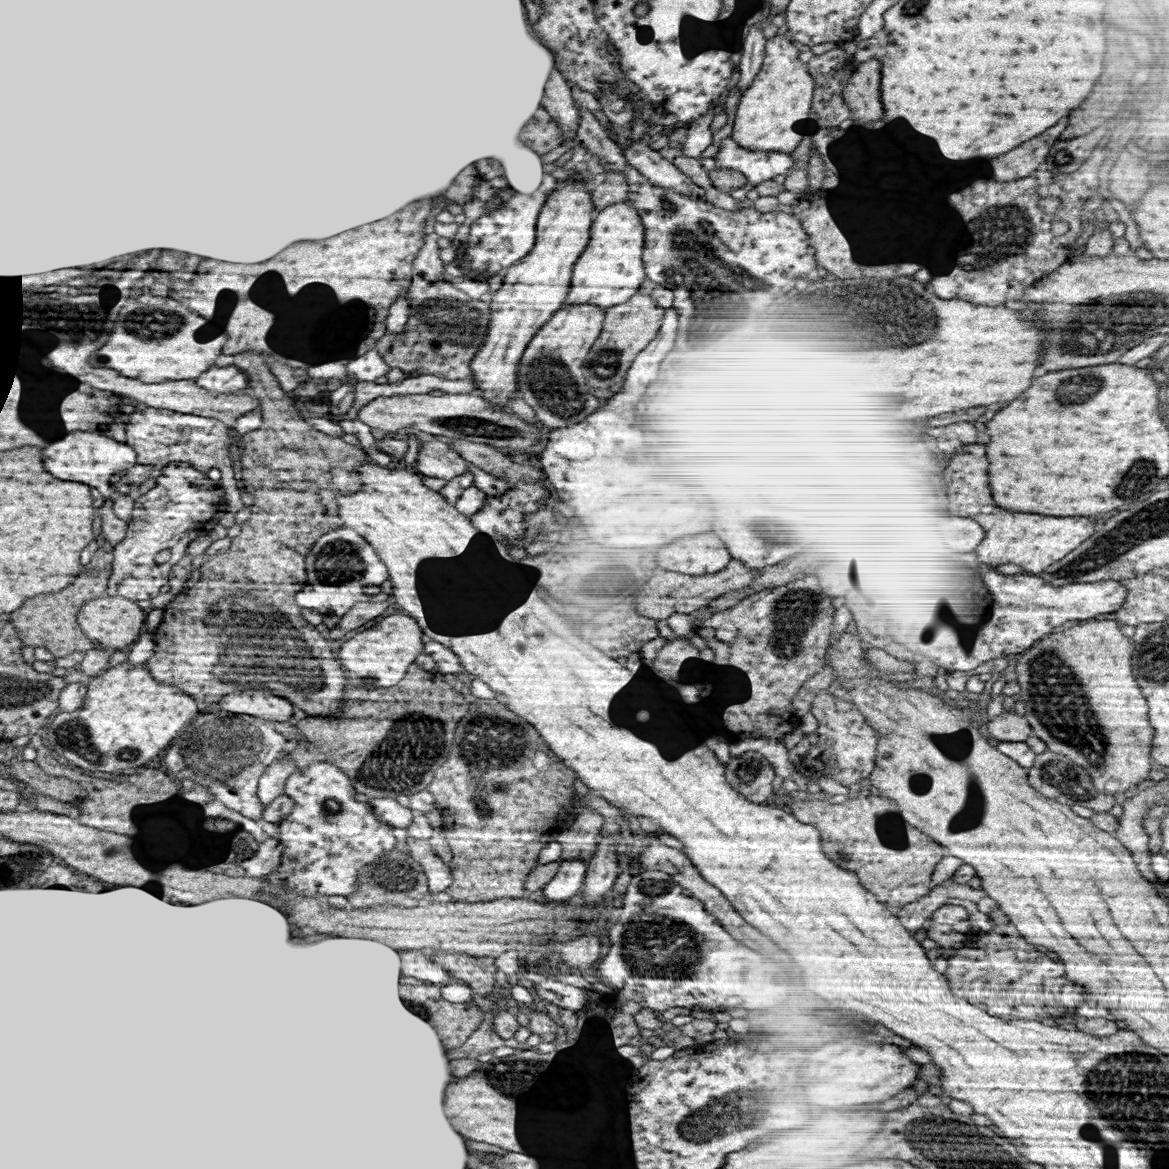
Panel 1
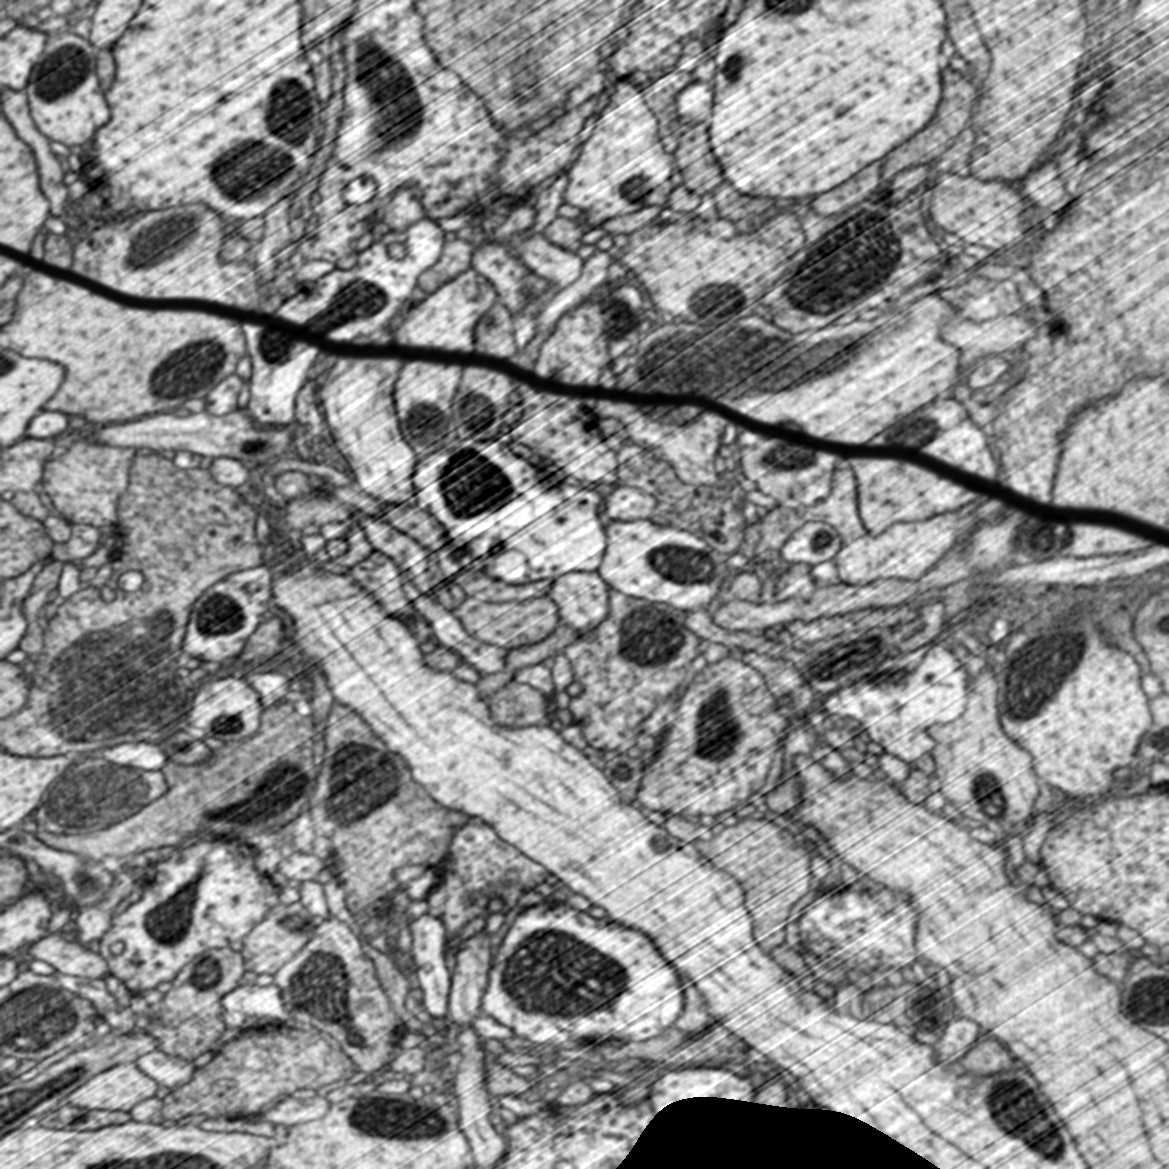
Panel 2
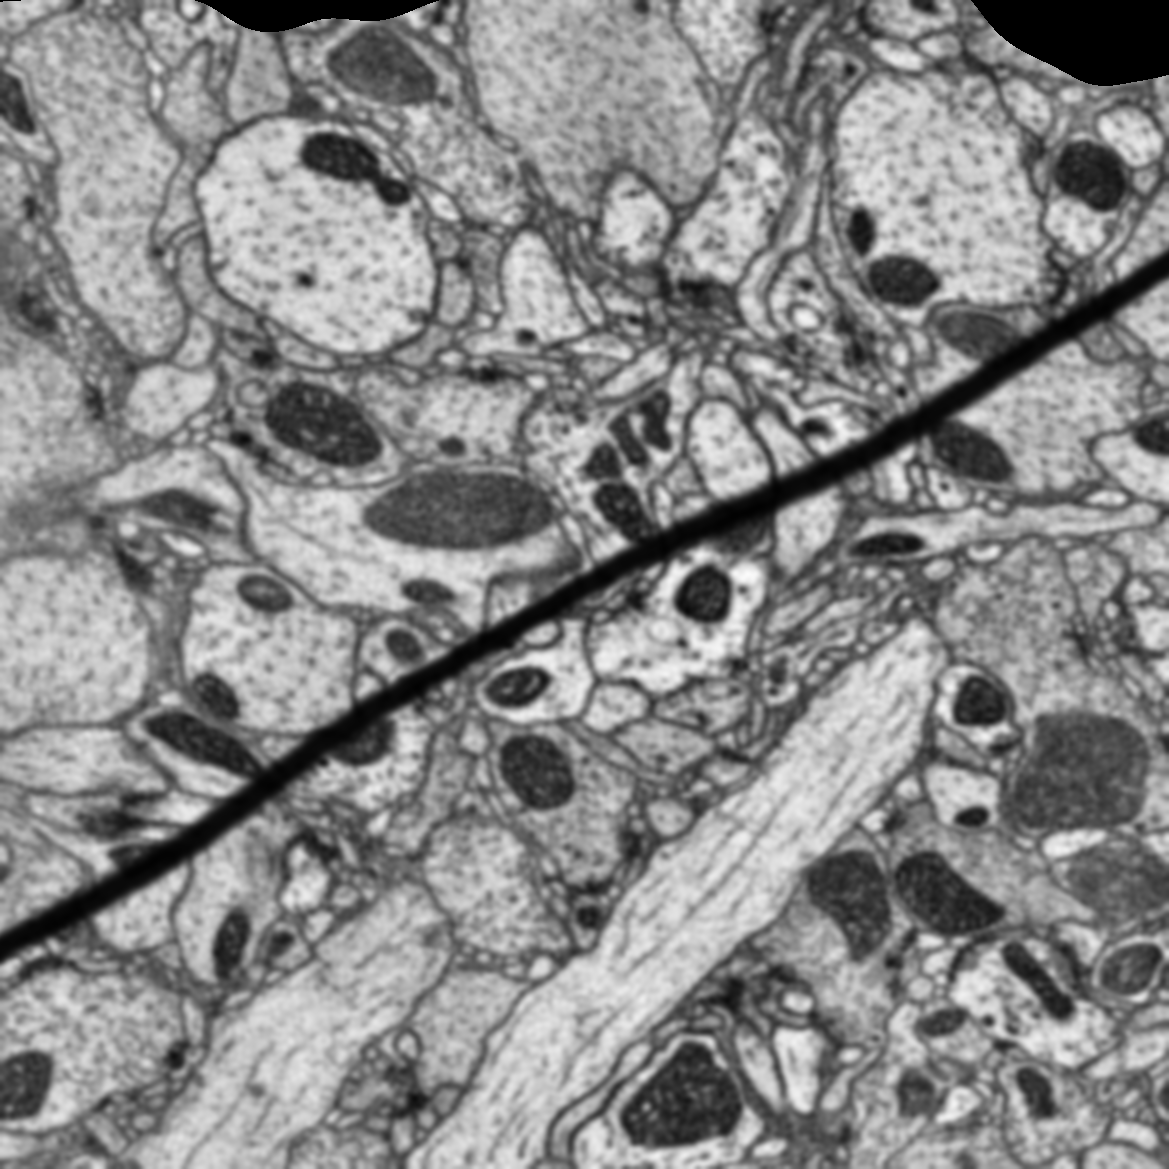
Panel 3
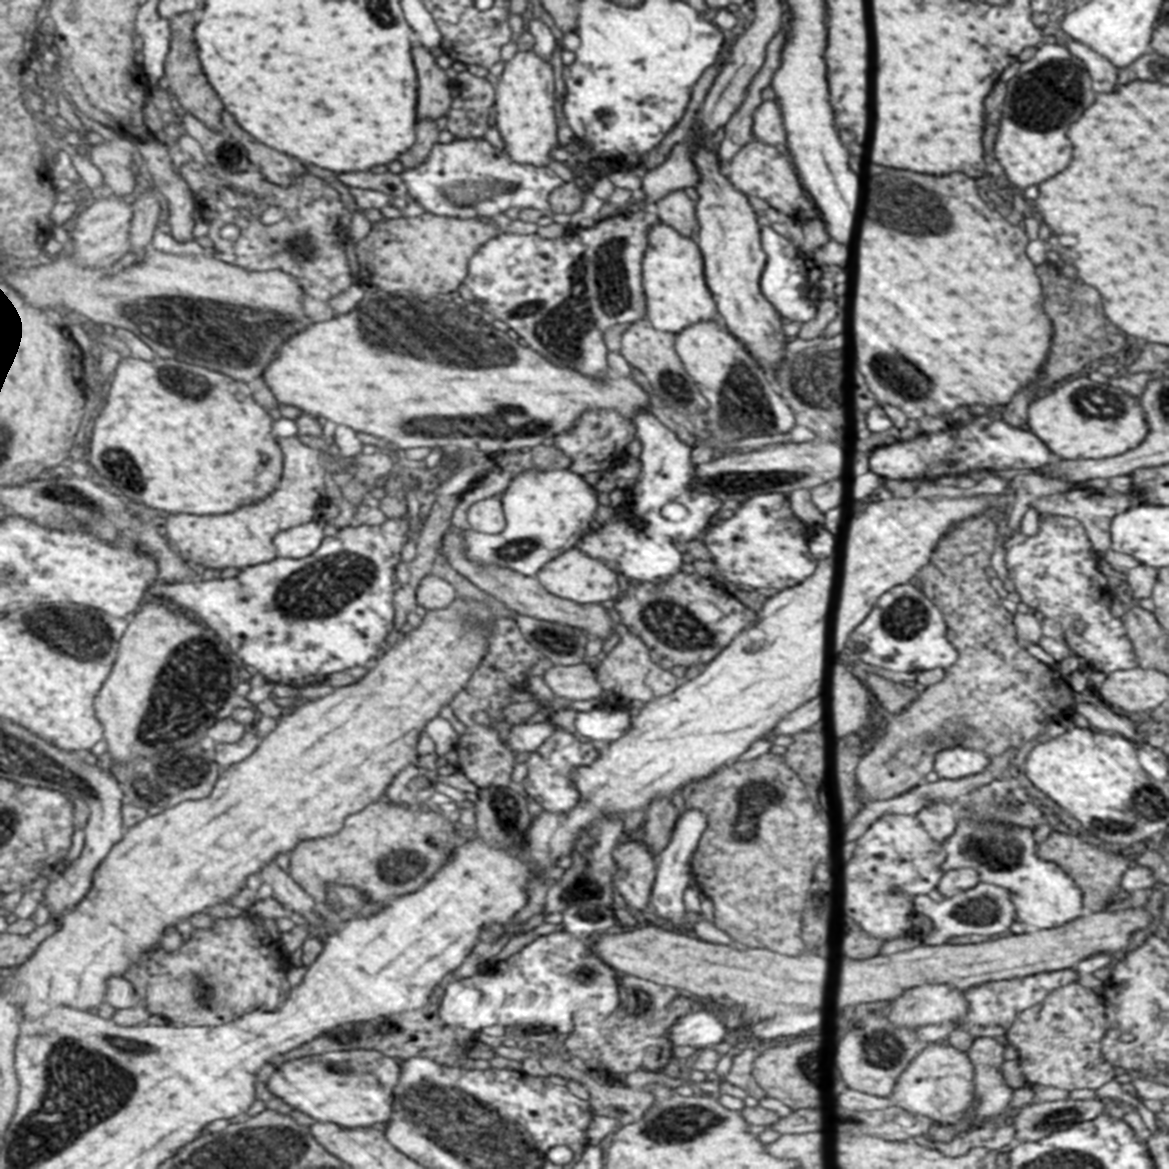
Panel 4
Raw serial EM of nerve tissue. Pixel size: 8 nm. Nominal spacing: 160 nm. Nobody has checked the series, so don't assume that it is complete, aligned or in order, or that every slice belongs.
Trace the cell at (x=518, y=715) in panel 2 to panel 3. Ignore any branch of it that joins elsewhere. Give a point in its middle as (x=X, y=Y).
(x=668, y=817)

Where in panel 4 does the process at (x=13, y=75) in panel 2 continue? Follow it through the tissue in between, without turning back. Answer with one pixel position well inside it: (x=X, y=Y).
(x=1118, y=25)

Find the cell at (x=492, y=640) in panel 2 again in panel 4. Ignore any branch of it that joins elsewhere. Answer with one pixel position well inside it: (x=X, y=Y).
(x=528, y=596)

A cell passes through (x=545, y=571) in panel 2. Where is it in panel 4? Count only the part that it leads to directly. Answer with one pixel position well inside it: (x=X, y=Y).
(x=638, y=543)

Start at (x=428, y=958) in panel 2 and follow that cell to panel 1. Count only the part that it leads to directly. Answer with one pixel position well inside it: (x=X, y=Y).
(x=570, y=877)

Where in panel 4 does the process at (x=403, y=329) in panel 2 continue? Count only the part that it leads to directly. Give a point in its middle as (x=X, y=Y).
(x=672, y=273)

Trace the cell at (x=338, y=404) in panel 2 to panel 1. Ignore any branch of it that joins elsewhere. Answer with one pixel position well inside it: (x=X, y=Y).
(x=537, y=286)

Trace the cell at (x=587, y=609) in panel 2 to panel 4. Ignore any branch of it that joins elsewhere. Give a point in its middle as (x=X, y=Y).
(x=575, y=576)

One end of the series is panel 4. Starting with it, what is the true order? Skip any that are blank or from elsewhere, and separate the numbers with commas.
4, 1, 3, 2

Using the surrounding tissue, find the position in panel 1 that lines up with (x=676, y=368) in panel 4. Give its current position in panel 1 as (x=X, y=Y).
(x=610, y=329)

